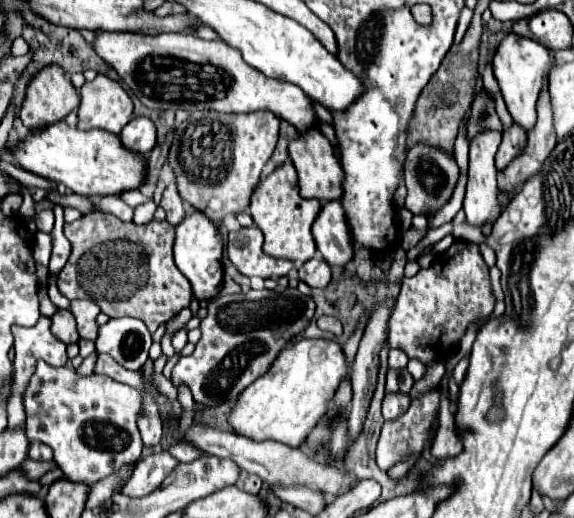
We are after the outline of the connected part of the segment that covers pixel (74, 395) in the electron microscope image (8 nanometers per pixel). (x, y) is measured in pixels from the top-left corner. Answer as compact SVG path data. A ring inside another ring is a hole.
M40 360L26 386L24 408L28 440L48 444L54 450L54 462L72 482L96 484L122 464L134 464L142 454L144 444L136 426L140 394L110 376L80 376L72 366L56 368Z

